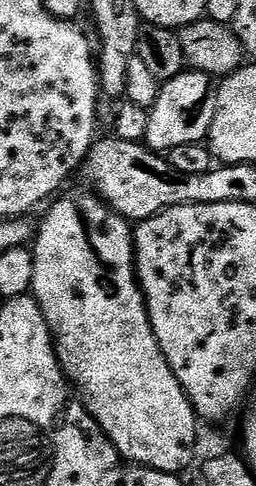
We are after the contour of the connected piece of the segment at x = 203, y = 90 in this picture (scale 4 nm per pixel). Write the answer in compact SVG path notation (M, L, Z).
M184 70L182 75L166 80L160 86L157 101L149 109L149 129L145 140L152 151L166 153L177 145L202 143L210 136L213 117L217 113L217 83L200 71Z

